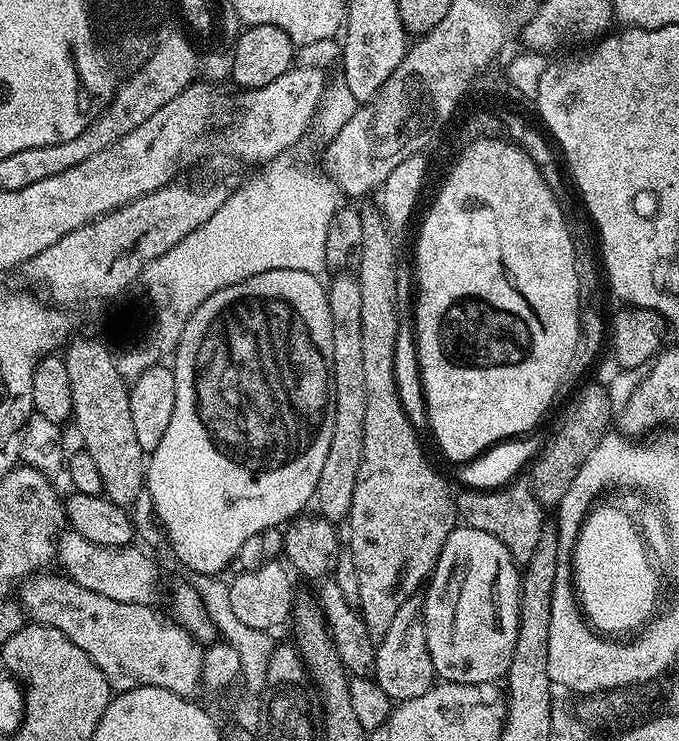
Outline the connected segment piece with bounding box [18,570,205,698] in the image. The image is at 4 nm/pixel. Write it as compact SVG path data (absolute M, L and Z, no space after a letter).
M41 570L25 579L18 588L18 599L21 608L25 613L37 624L48 624L52 628L56 628L62 634L66 634L66 638L70 638L70 642L74 642L74 646L78 646L85 654L94 662L94 666L98 666L98 670L102 670L102 674L108 680L108 684L117 693L129 692L135 688L142 686L158 686L162 690L170 690L179 696L187 696L189 698L195 697L196 691L201 691L202 681L200 675L202 674L202 662L205 649L202 647L201 641L189 634L182 625L177 624L175 620L169 618L167 615L159 616L155 612L155 607L152 604L127 604L126 602L118 602L114 598L106 598L102 594L94 594L94 590L86 590L86 586L78 586L75 582L68 579L67 575L59 574L60 576L51 576L51 571Z

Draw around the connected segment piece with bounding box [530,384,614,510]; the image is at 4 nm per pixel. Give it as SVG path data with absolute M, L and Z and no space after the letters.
M588 384L580 388L572 396L572 401L564 408L560 421L556 424L556 433L541 447L538 455L530 464L532 477L530 483L538 502L545 509L555 509L556 505L566 498L566 490L570 490L578 470L594 448L609 435L608 423L614 420L612 400L608 392L600 384Z

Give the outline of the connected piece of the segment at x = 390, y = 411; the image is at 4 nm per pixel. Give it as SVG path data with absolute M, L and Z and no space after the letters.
M375 207L360 208L362 218L362 242L358 267L355 269L362 286L362 366L366 377L366 422L364 445L360 451L360 473L354 486L354 498L346 519L352 530L350 555L358 570L358 611L366 622L366 630L374 638L382 637L390 630L390 622L402 610L402 606L425 587L432 572L441 563L446 538L458 526L458 504L454 492L432 469L424 457L424 448L415 426L407 417L399 398L398 382L395 381L394 354L398 337L398 261L393 233Z

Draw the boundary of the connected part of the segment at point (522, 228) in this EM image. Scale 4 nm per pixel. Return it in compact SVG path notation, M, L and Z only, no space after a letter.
M482 139L474 142L468 148L457 155L456 165L448 172L448 177L444 180L444 185L436 192L436 197L432 200L432 205L428 208L428 213L424 216L424 221L420 224L420 237L416 240L416 266L414 265L414 284L418 291L414 296L414 325L416 336L417 358L419 360L420 378L423 384L424 400L427 404L428 423L430 432L436 435L436 444L455 462L465 462L473 460L476 456L487 451L493 444L498 444L504 440L511 440L515 437L523 437L531 433L532 427L544 416L544 411L552 404L552 399L556 396L556 391L560 388L560 383L564 380L564 375L568 372L568 367L573 367L576 359L576 347L578 346L578 334L580 333L580 310L582 301L580 301L580 276L576 273L576 248L572 245L572 232L568 229L568 224L564 221L564 212L560 209L560 204L556 201L553 185L547 184L544 180L543 171L530 159L524 149L518 144L509 142L507 139Z

